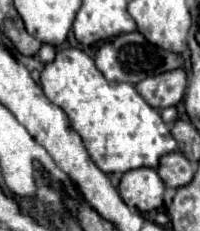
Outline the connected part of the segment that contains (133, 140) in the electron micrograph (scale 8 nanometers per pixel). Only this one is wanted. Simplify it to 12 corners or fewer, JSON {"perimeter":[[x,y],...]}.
{"perimeter":[[60,47],[40,75],[104,173],[154,167],[176,139],[132,83]]}

